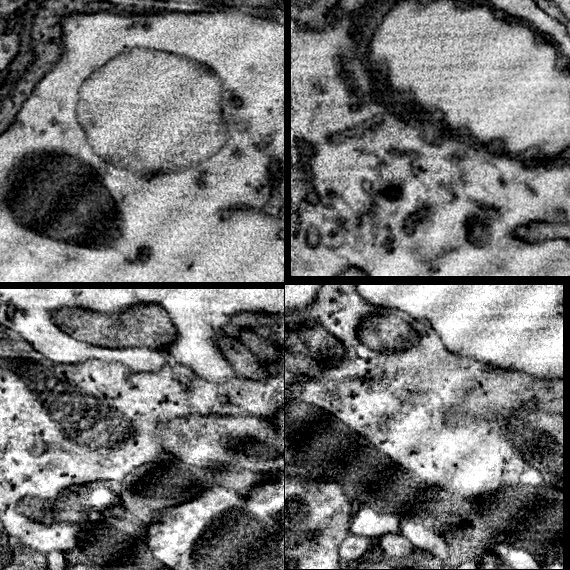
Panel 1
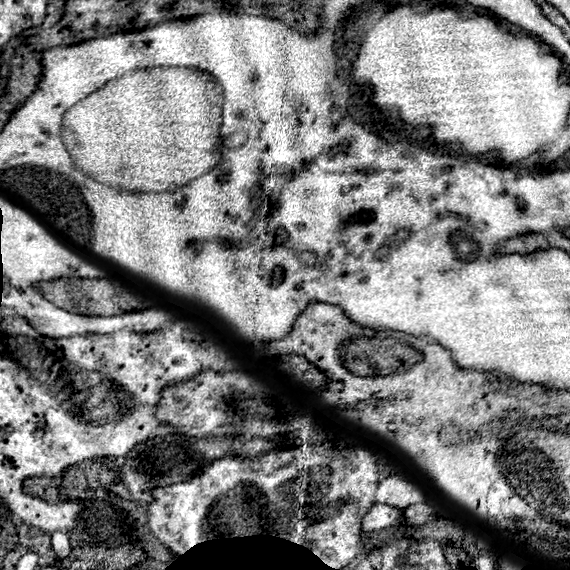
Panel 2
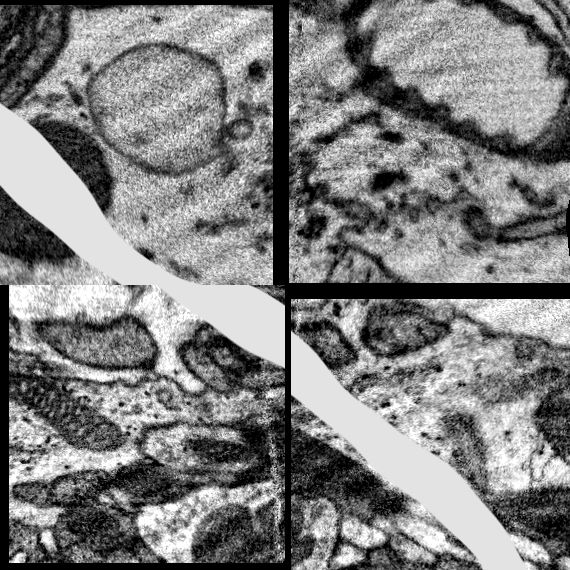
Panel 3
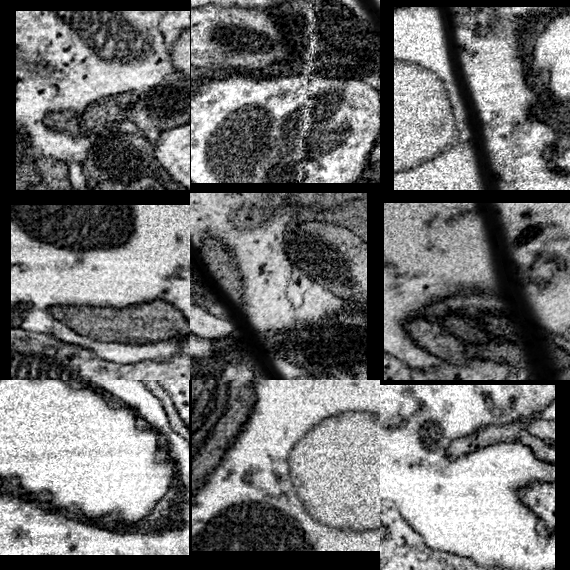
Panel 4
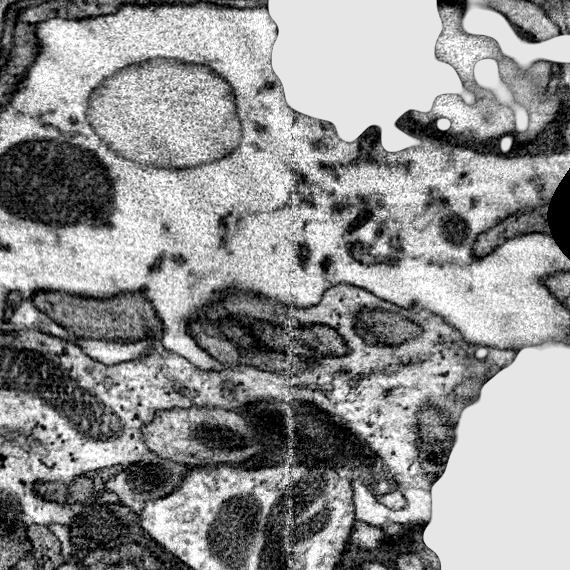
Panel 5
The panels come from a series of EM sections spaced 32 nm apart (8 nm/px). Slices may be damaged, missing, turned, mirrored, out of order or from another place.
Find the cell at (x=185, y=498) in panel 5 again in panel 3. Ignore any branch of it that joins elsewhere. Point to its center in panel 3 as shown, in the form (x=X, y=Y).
(x=251, y=542)

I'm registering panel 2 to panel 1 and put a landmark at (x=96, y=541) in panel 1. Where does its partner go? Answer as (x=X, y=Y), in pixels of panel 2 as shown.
(x=103, y=524)

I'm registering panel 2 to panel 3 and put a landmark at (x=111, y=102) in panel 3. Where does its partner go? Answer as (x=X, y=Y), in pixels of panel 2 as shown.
(x=88, y=135)

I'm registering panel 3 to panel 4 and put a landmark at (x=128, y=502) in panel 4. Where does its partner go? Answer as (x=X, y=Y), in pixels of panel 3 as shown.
(x=522, y=121)

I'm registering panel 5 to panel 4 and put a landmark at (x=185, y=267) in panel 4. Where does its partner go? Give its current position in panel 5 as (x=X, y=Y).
(x=167, y=258)

